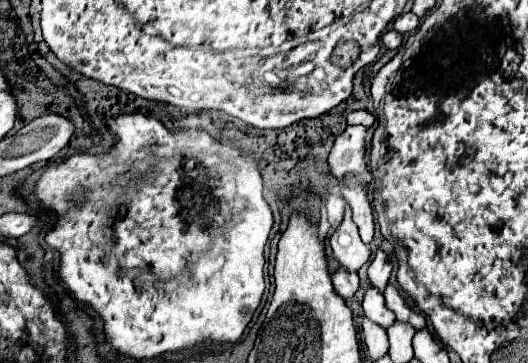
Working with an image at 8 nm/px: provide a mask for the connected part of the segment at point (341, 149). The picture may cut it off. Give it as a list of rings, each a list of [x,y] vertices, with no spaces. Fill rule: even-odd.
[[[348,125],[342,135],[336,137],[332,151],[328,155],[328,165],[330,165],[330,173],[338,179],[340,183],[340,193],[342,197],[348,201],[350,209],[352,209],[352,219],[358,225],[358,233],[362,237],[364,243],[370,243],[374,237],[374,217],[372,217],[372,205],[366,197],[366,189],[372,181],[372,175],[368,171],[366,165],[366,127],[362,125]]]

